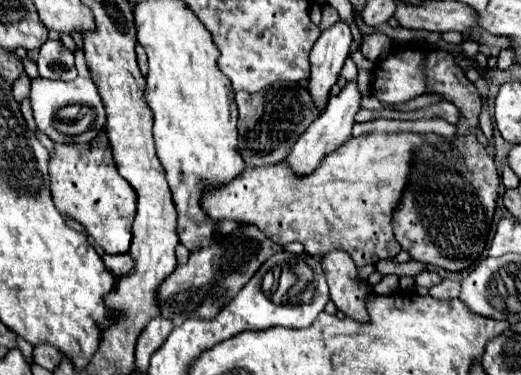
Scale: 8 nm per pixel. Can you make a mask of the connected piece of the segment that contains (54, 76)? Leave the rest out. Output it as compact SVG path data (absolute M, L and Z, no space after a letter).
M48 40L40 48L36 64L40 76L48 80L74 80L78 76L74 66L74 54L62 42L56 40Z

